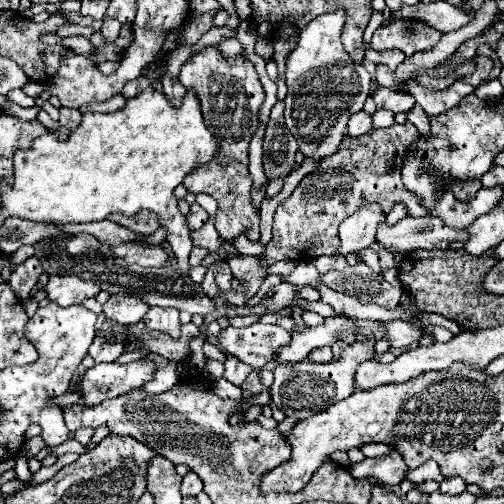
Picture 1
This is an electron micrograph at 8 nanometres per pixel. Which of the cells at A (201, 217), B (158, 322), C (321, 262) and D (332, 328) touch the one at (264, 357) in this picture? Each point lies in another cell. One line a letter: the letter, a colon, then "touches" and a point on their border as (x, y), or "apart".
A: apart
B: apart
C: apart
D: touches (280, 347)

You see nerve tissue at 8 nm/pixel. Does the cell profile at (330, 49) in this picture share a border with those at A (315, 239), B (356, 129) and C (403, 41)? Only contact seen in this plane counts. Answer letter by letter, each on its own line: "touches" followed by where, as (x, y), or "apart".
A: touches (335, 152)
B: touches (348, 119)
C: apart

